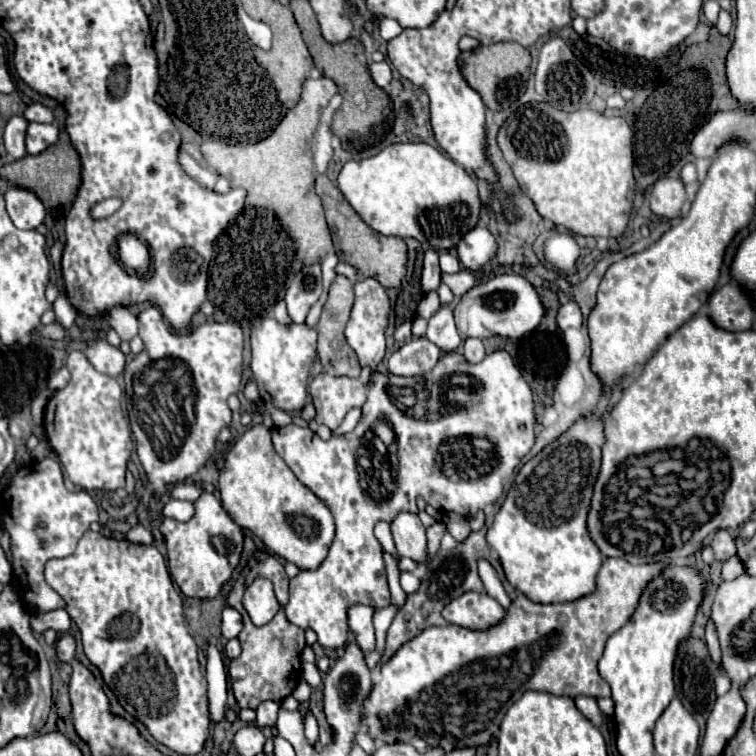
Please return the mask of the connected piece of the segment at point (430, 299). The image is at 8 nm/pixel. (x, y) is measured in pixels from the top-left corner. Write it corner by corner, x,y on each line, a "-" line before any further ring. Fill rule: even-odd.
431,292
431,294
427,294
421,302
419,302
419,308
417,308
417,314
421,316
421,318
431,318
433,314
435,314
435,310
439,308
439,300
437,300
437,294
435,292

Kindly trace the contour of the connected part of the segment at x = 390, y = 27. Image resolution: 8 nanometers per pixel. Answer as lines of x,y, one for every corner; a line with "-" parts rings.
383,18
381,24
379,24
379,34
381,34
383,40
391,40
391,38
399,36
401,30
403,30
403,28
401,28
395,20
389,20
389,18

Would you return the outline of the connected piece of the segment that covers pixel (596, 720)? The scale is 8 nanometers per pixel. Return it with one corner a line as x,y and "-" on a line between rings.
581,696
581,698
575,700
575,704
577,704
577,708
579,708
595,726
601,726
601,724
603,724
603,714
601,714
595,698
585,698
585,696

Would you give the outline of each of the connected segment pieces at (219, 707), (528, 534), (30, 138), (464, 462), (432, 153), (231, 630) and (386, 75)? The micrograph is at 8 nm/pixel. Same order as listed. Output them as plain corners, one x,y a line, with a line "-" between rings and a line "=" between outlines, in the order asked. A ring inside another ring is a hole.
215,644
207,648
207,682
209,682
209,710
211,718
219,722
227,708
227,674
221,654
=
593,416
577,420
563,436
543,448
519,470
515,478
517,488
511,488
507,492
503,506
499,508
491,528
487,530
487,544
499,554
499,562
507,580
533,602
571,602
595,590
595,574
603,558
601,552
595,548
593,540
587,536
585,518
591,502
591,488
599,474
601,446
603,422
=
29,122
27,126
27,154
39,154
43,152
47,146
55,144
57,140
57,126
55,124
39,124
39,122
=
495,350
479,364
467,364
463,354
447,352
439,358
431,372
413,378
375,372
369,380
367,402
363,404
363,416
357,428
349,434
331,436
327,442
323,442
309,428
299,428
295,424
275,428
273,446
277,454
301,480
301,484
305,484
331,510
335,518
335,538
329,548
329,556
319,568
301,570
291,578
289,602
285,606
289,622
299,628
313,628
319,644
325,648
343,648
349,632
347,608
351,604
371,604
375,608
383,608
391,602
381,556
383,548
373,536
375,522
391,522
391,516
403,510
417,512
415,498
425,494
431,494
433,508
457,512
471,520
479,508
497,502
501,496
503,482
515,472
521,458
533,446
533,426
535,412
531,388
523,380
513,358
505,350
-
455,372
473,376
477,384
475,388
455,386
447,390
443,394
443,402
447,406
457,404
459,410
445,414
435,422
407,416
391,398
391,388
413,388
423,380
443,382
-
379,416
393,428
397,444
393,442
391,446
385,446
371,432
-
461,438
487,438
493,444
495,454
457,452
457,440
-
377,464
397,464
391,482
383,480
=
391,144
379,154
365,160
347,162
337,178
341,194
347,198
351,208
361,220
383,236
411,236
415,240
427,240
437,250
455,248
463,238
463,232
471,230
479,218
479,194
477,184
465,172
463,166
441,154
429,144
=
225,608
223,610
223,624
221,624
221,632
227,640
237,638
237,634
241,632
243,622
241,622
241,614
235,608
=
371,62
369,64
369,74
373,78
373,82
379,86
379,88
387,88
387,84
391,82
391,68
387,62

